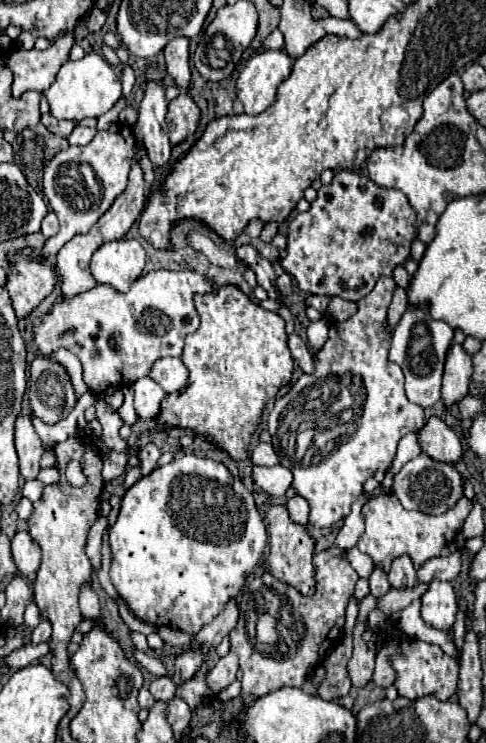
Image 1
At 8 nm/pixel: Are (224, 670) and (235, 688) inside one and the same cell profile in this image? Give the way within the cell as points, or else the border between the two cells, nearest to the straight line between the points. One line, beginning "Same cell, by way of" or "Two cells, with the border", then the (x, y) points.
Two cells, with the border (217, 694), (221, 692), (221, 690), (227, 688), (227, 686), (229, 686), (229, 684), (232, 684), (236, 679)

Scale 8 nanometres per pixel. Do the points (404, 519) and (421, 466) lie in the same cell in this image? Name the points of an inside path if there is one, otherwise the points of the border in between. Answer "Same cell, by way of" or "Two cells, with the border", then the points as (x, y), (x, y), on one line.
Two cells, with the border (392, 493), (395, 493), (399, 502), (407, 510), (420, 510), (425, 512), (425, 514), (432, 515), (446, 512), (457, 503), (461, 496), (464, 496)

